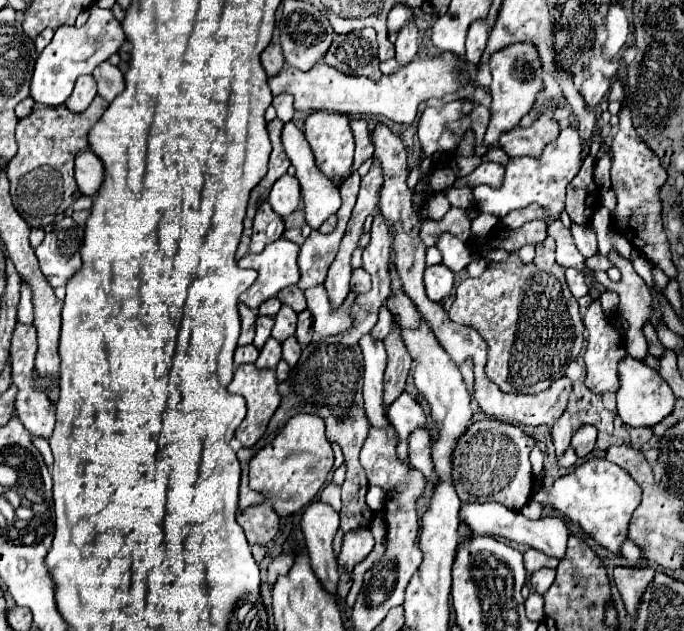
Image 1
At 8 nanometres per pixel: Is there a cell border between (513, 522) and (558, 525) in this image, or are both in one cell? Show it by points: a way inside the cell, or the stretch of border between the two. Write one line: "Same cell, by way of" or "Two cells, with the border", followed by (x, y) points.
Same cell, by way of (535, 528)

